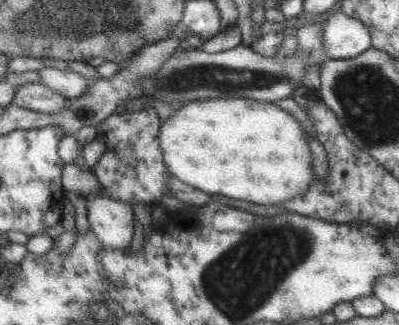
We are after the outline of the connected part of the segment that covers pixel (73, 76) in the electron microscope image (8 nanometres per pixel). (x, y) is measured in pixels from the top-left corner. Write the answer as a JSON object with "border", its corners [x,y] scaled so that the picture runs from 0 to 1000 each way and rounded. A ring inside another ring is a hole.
{"border":[[[110,206],[93,222],[103,240],[103,258],[170,305],[206,295],[233,252],[233,246],[221,246],[170,212],[150,215]]]}

